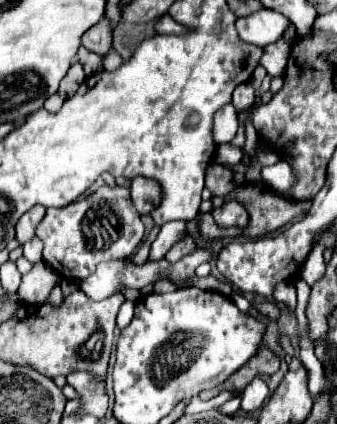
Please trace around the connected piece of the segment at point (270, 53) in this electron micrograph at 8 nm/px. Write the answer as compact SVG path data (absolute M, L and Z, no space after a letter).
M290 26L282 40L270 44L264 48L262 66L270 76L282 76L282 70L286 70L286 54L290 52L290 42L294 38L294 26Z

